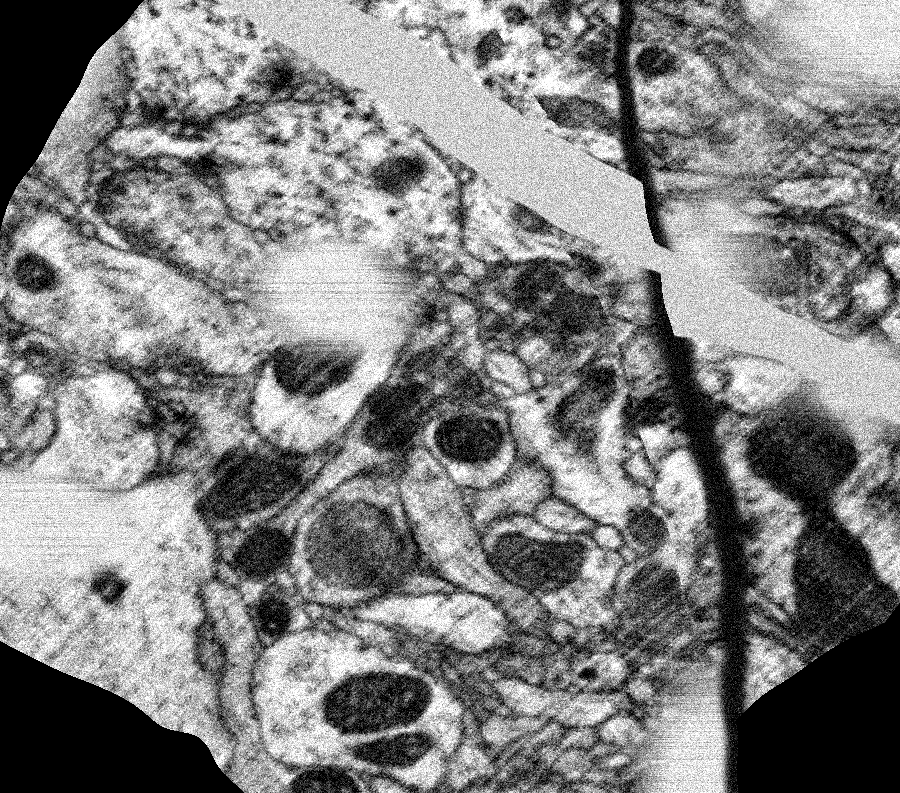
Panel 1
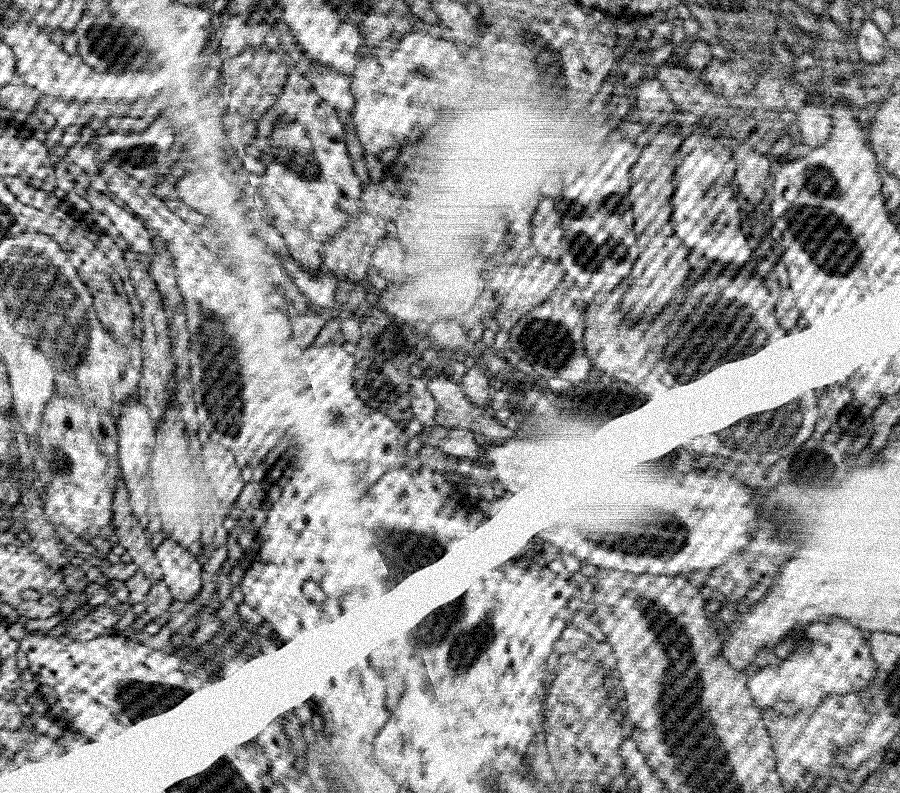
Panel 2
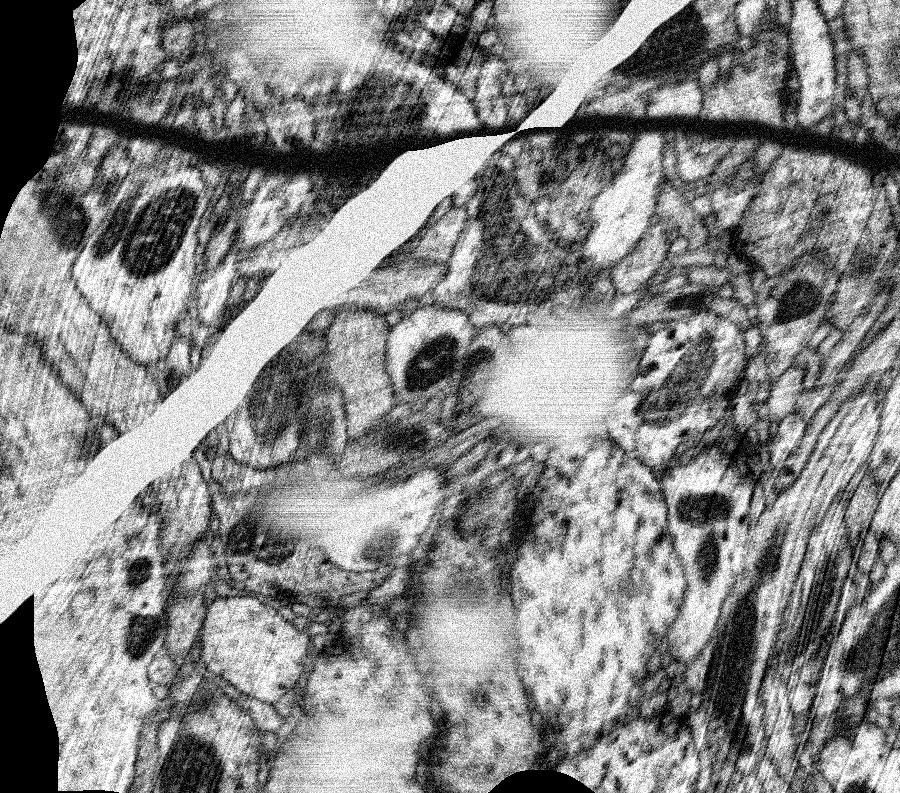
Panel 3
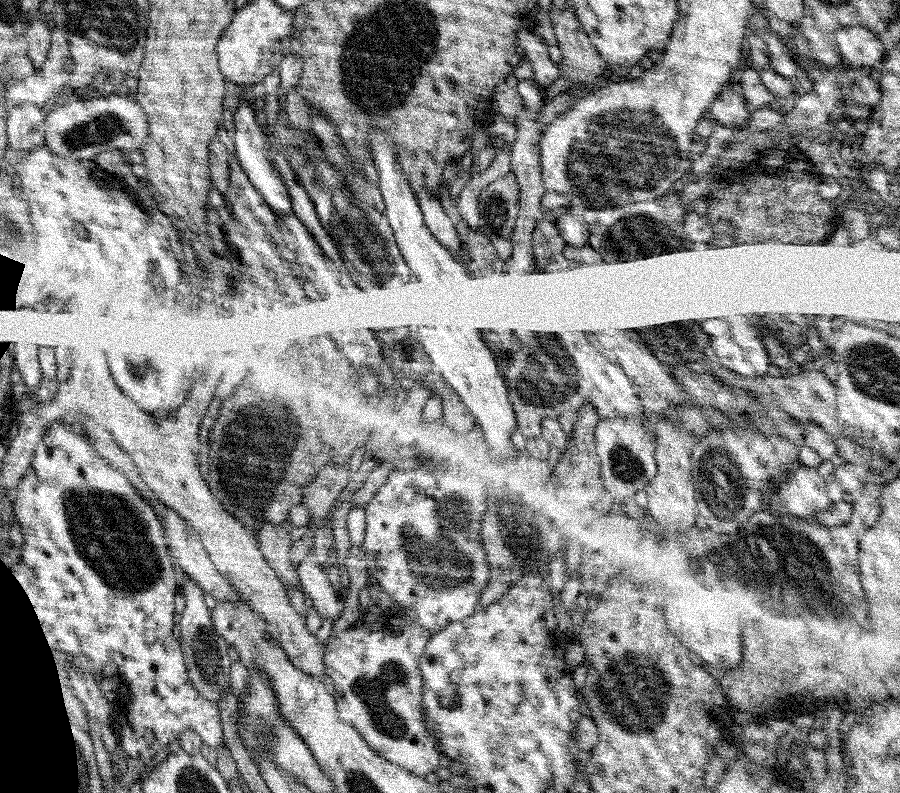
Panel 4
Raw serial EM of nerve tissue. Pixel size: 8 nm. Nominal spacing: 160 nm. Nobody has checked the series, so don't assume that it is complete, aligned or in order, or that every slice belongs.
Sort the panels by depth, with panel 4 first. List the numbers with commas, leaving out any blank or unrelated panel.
4, 3, 1, 2

